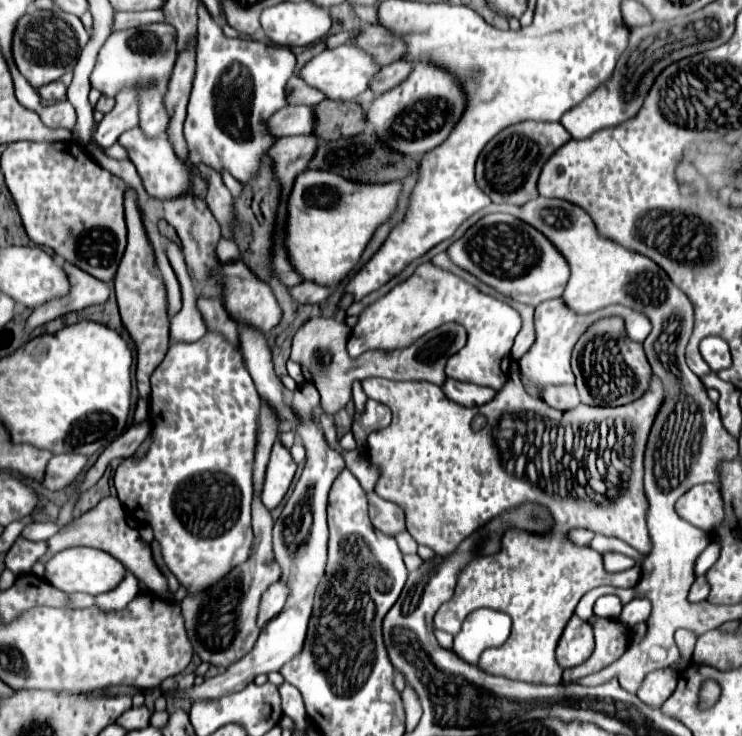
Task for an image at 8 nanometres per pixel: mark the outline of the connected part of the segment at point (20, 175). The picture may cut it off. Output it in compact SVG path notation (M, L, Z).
M33 141L9 143L9 147L1 155L1 171L5 175L9 191L13 193L29 239L35 241L37 245L53 249L65 261L75 263L83 271L107 283L113 281L117 265L127 245L127 229L123 215L123 195L127 191L127 185L119 177L103 169L97 161L93 161L83 151L81 145L77 149L69 149L69 145L71 143L61 143L57 149L55 143L33 143Z

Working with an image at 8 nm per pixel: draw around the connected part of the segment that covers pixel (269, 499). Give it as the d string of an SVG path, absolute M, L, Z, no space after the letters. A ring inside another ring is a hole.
M275 441L271 451L271 461L267 465L263 495L261 495L261 501L267 505L267 509L275 509L281 503L293 481L295 469L297 463L293 461L289 449L285 449L279 441Z

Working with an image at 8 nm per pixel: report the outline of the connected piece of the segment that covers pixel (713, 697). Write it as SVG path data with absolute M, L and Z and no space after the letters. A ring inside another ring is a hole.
M705 681L705 685L701 685L701 705L705 705L705 709L709 709L709 705L713 705L713 701L717 701L721 689L717 687L715 681Z

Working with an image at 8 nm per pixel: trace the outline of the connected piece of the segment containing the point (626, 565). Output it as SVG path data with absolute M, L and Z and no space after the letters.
M603 553L603 559L605 559L605 569L611 571L611 573L617 573L617 571L625 571L625 569L631 569L635 565L635 561L623 553Z

